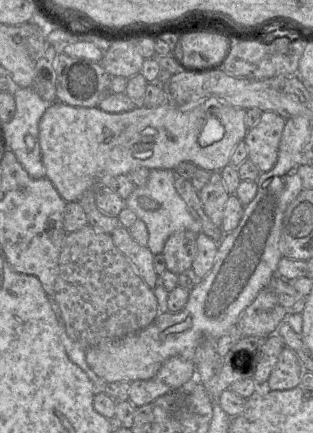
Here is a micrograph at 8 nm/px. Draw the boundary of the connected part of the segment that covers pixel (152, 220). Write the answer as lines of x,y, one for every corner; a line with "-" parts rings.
151,169
146,185
136,187
125,200
125,207
134,211
137,217
146,224
149,233
147,247
154,256
163,252
167,239
174,232
182,230
190,230
198,234
202,232
201,225
193,218
185,201
178,194
174,185
175,179
174,170

